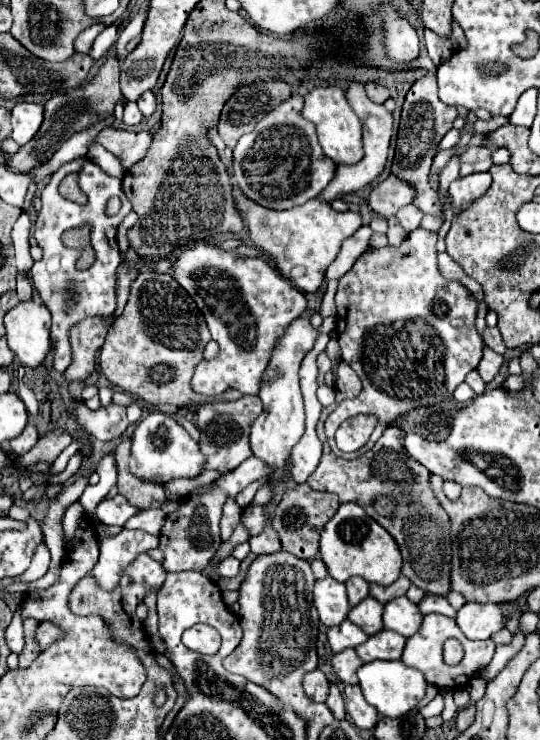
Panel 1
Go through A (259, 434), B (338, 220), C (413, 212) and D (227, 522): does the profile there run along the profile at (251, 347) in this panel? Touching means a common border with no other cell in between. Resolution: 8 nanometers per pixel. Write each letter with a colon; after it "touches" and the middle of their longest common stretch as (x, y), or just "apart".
A: touches (274, 349)
B: touches (288, 279)
C: apart
D: apart

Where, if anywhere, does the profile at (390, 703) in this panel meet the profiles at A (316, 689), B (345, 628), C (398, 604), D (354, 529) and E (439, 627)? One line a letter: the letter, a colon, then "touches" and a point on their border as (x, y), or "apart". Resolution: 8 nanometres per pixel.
A: apart
B: apart
C: apart
D: apart
E: touches (415, 668)

